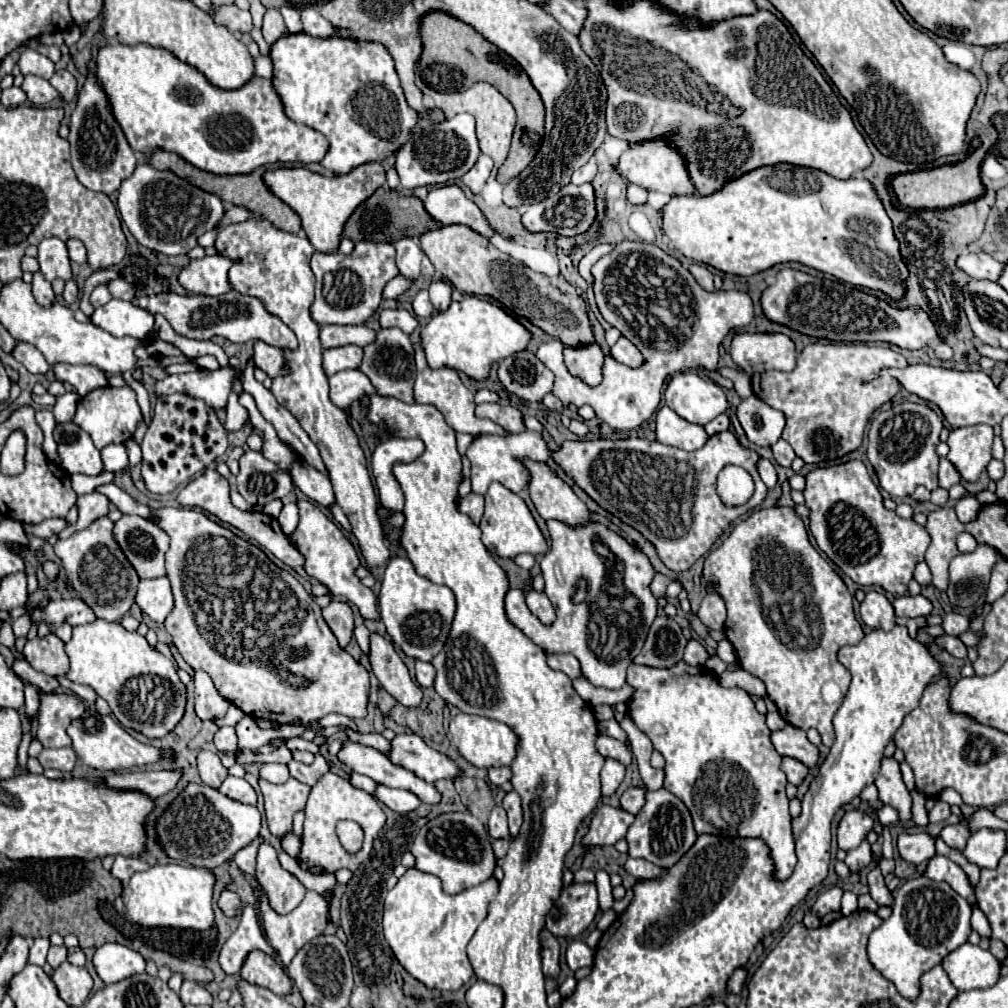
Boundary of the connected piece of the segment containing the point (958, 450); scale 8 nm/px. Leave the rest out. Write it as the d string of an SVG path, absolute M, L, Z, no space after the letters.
M987 424L955 428L949 434L947 460L955 466L965 482L977 482L979 474L991 460L993 428Z

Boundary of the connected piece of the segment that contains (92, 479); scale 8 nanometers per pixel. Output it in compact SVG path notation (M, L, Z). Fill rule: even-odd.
M73 474L70 476L71 485L76 494L88 494L95 491L95 486L107 484L115 480L115 474L99 474L99 476L87 476Z

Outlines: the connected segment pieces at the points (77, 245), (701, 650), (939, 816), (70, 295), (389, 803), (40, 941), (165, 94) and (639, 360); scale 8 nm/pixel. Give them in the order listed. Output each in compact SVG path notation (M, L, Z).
M67 240L67 248L69 248L69 258L77 264L87 262L87 252L81 240Z
M689 640L689 644L685 647L683 662L687 662L689 666L703 668L707 660L709 660L709 652L705 650L705 646L699 640Z
M937 800L935 808L929 812L929 822L943 822L951 816L951 806L947 802L941 802Z
M67 280L65 282L65 290L63 290L63 298L65 298L65 304L73 304L79 300L79 288L75 284L75 280Z
M379 786L375 792L377 800L381 800L389 810L397 812L397 814L409 814L411 810L419 808L419 798L415 798L415 794L411 794L409 790L399 790L399 788L387 788L387 786Z
M33 938L31 940L31 948L29 948L29 962L31 964L37 964L37 966L43 966L45 964L45 956L47 956L47 950L49 950L49 938Z
M117 42L97 52L97 78L109 96L113 114L121 124L131 148L147 156L159 148L175 152L185 162L211 174L249 174L275 162L321 162L327 154L327 138L309 126L291 122L283 112L283 102L277 96L271 80L265 78L255 76L239 90L221 90L211 86L193 66L177 60L163 48L153 48L147 44L125 46Z
M621 336L615 346L611 348L611 354L617 362L629 366L629 368L639 368L643 364L643 354L637 350L633 342L629 342L625 336Z

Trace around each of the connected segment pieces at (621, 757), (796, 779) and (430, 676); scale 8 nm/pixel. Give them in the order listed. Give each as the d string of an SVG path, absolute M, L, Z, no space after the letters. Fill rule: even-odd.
M601 734L601 736L597 738L597 744L595 744L595 746L597 746L599 754L605 756L605 758L613 758L613 760L621 762L623 766L629 766L629 764L631 764L633 754L631 754L631 750L629 750L627 744L619 742L619 740L611 738L611 736L603 736L603 734Z
M783 758L783 762L781 762L781 770L785 772L785 776L787 776L787 780L791 782L791 784L795 784L795 786L799 786L801 784L801 780L807 776L807 766L803 764L803 762L799 762L799 760L795 760L795 758Z
M415 660L415 678L417 684L421 688L431 688L433 680L435 680L435 668L431 662L423 662L423 660Z

